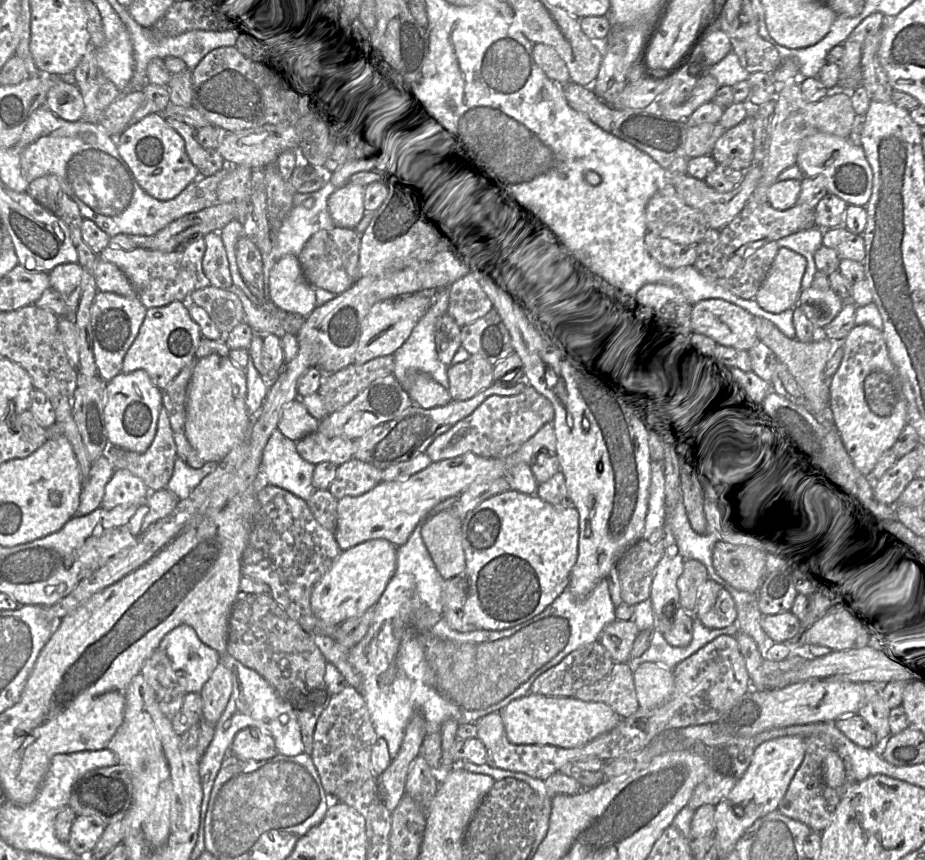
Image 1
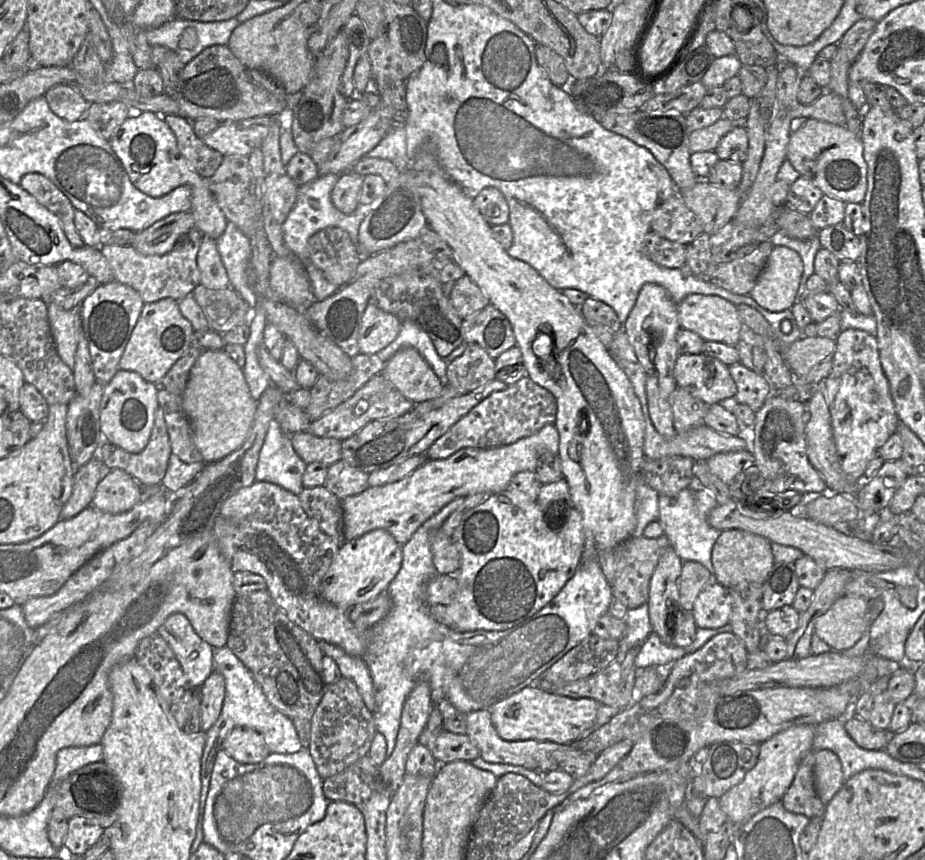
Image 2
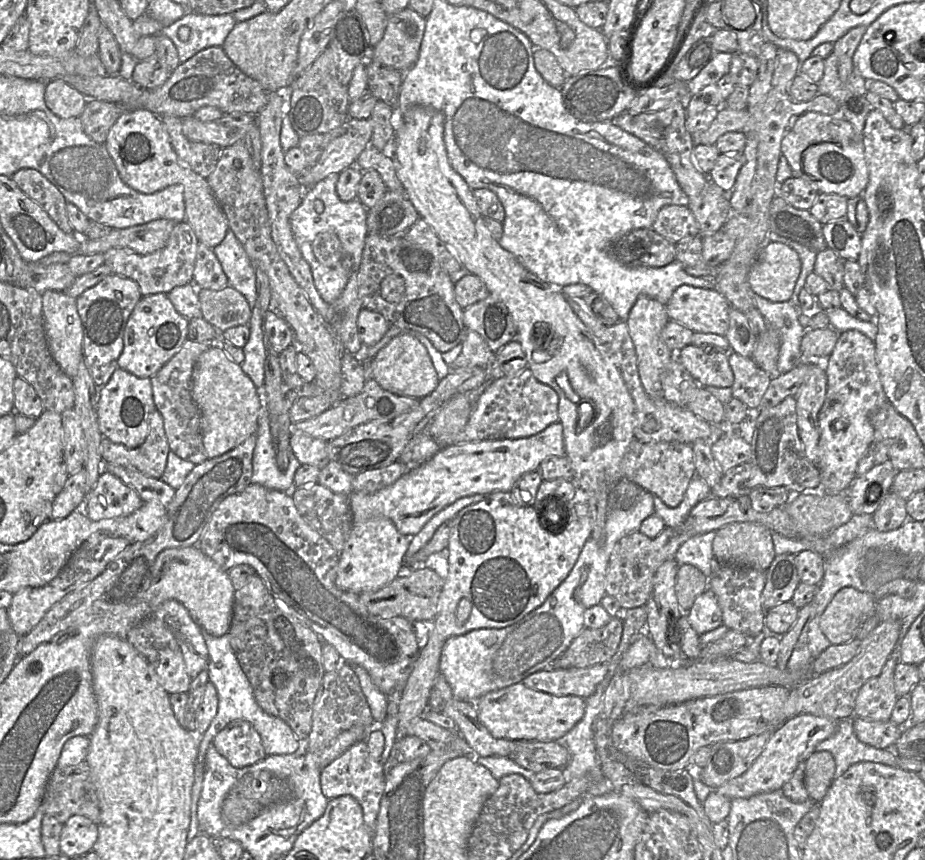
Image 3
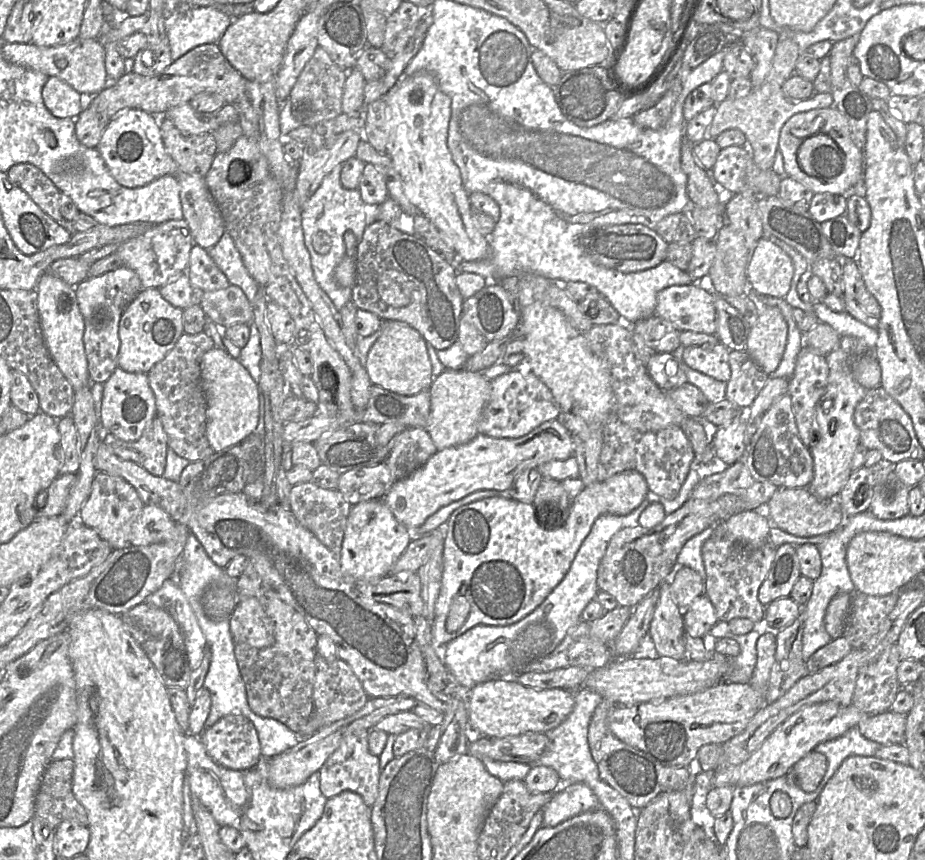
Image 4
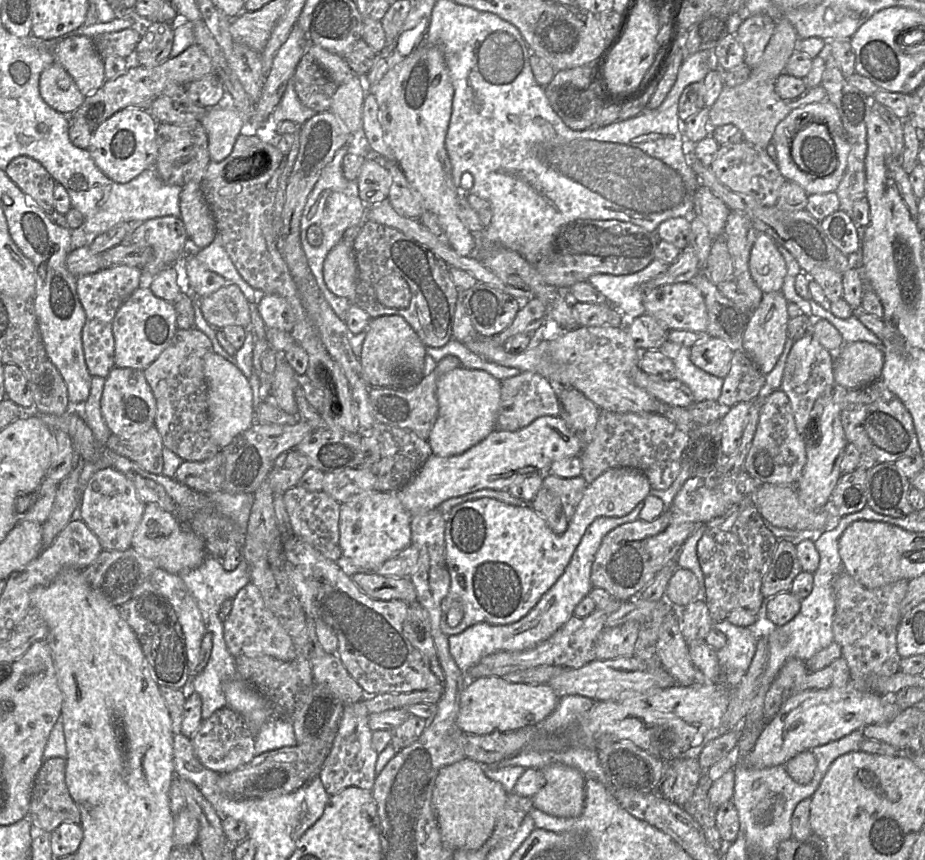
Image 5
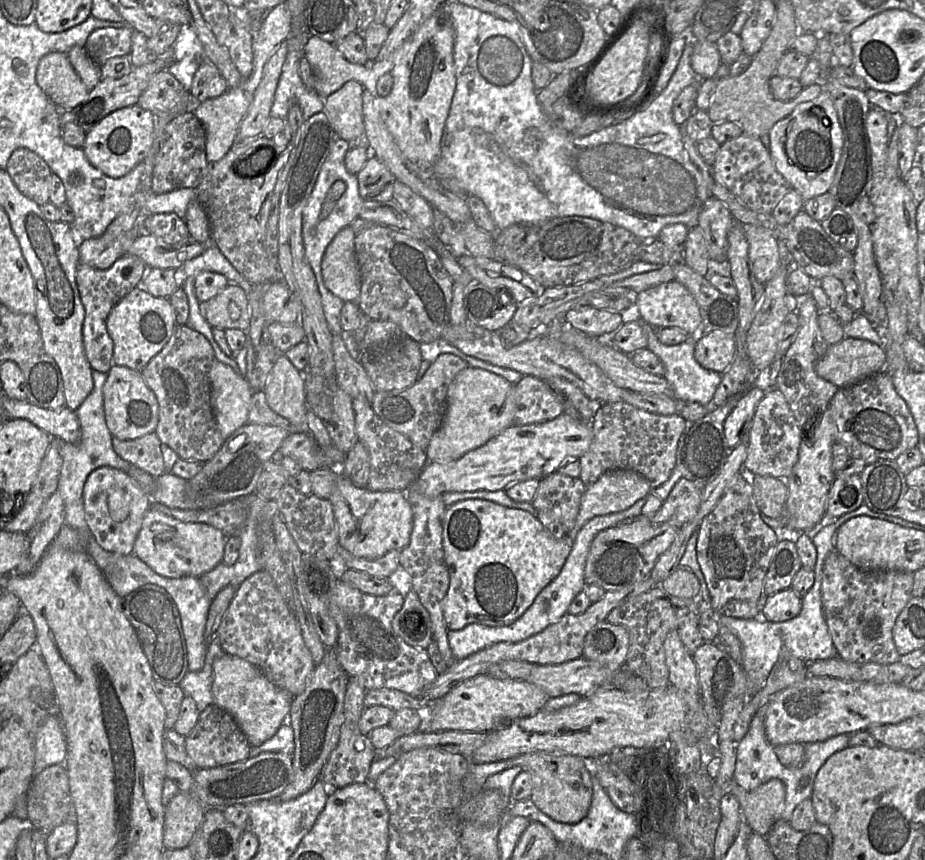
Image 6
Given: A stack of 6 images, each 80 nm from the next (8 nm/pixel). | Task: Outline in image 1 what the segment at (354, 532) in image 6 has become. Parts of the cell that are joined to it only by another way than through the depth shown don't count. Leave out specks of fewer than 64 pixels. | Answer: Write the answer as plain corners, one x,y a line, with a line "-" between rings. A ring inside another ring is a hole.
373,539
341,551
325,575
314,585
310,604
314,615
331,626
358,617
373,608
396,570
397,547
385,539

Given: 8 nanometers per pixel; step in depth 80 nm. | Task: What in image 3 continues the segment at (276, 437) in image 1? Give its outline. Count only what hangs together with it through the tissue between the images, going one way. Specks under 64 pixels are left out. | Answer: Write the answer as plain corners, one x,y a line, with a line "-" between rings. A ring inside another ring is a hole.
261,403
256,430
256,444
253,453
253,474
251,483
268,489
290,492
294,489
294,475
301,466
295,455
289,451
287,469
279,469
276,461
276,448
270,433
269,413

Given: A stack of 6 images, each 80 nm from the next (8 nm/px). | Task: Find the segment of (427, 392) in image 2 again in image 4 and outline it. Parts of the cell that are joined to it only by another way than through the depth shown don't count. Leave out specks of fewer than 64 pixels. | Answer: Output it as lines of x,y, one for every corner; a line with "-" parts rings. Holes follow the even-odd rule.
398,320
383,321
380,335
366,356
365,368
372,384
405,396
429,389
434,380
426,340
408,323

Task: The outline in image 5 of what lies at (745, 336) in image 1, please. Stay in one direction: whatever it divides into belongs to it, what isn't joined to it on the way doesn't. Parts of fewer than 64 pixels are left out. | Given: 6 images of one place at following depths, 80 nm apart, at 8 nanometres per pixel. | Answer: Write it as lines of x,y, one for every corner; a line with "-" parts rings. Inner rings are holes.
690,282
664,284
646,293
645,314
660,321
668,330
705,334
708,314
703,295

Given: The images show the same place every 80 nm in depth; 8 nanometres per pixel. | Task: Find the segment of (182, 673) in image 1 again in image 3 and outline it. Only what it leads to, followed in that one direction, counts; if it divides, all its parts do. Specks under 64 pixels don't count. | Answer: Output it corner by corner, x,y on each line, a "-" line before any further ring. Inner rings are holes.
177,600
164,601
154,612
175,637
183,654
186,671
191,679
207,670
208,649
201,627
186,607

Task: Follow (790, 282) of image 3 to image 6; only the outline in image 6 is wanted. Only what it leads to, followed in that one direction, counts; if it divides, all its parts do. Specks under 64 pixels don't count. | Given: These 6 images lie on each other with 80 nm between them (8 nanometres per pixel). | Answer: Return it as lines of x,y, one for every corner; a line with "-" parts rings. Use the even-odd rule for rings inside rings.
744,224
743,229
749,243
752,272
761,284
766,284
775,276
780,265
778,239
763,227

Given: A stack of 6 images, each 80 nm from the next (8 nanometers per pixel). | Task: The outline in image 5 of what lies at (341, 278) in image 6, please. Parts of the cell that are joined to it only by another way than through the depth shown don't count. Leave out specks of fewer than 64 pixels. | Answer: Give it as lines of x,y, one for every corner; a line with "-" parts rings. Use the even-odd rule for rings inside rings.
342,239
327,254
323,267
324,280
331,292
352,301
356,294
358,267
354,243

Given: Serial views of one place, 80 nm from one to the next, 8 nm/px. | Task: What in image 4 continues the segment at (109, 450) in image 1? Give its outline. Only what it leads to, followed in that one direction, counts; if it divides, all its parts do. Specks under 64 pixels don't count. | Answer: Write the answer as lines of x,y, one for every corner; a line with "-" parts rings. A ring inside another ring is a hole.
155,416
136,441
123,441
104,433
102,442
120,459
132,461
150,474
162,476
166,466
167,438
160,419

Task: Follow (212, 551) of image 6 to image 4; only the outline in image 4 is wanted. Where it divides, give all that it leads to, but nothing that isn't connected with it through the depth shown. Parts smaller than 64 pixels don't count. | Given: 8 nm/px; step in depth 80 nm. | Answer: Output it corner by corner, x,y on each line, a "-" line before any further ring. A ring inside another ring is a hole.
147,504
132,524
129,541
135,546
163,542
174,536
174,528
175,521
166,511
156,505

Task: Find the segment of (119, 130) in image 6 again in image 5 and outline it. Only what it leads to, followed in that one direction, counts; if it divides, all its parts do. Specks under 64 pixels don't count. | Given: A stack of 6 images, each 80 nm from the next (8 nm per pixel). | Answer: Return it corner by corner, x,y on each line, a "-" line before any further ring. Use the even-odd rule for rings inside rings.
125,108
102,122
94,131
91,137
89,151
96,166
112,181
116,183
128,183
144,170
154,167
158,145
157,129
158,121
145,109

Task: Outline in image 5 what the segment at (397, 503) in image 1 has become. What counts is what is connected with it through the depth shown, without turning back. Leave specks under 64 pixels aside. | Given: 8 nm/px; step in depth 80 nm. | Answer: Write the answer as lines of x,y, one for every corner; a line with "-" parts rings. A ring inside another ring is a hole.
542,416
516,431
493,430
482,441
462,454
441,457
432,455
414,478
399,489
397,498
410,514
438,508
447,499
463,496
480,489
507,490
514,482
532,473
547,473
549,466
557,460
579,456
582,444
560,416

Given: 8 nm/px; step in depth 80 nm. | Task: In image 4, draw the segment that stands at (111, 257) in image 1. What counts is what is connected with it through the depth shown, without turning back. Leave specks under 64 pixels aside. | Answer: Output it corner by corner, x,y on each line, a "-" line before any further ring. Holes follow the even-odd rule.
184,219
170,220
154,224
142,235
120,244
116,253
122,260
122,267
127,267
138,275
143,289
159,289
175,277
187,273
194,245
187,222

